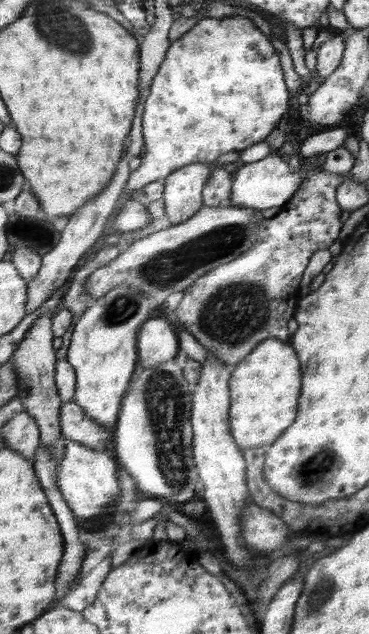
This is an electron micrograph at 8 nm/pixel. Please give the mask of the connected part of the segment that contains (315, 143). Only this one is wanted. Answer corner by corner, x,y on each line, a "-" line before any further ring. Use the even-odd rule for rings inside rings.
347,126
323,130
321,133
315,132
303,141
297,153
305,159
316,158
319,154
328,153
331,150
335,150
335,148
343,146
349,135
353,135
353,132

